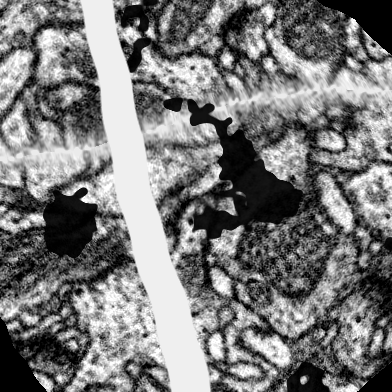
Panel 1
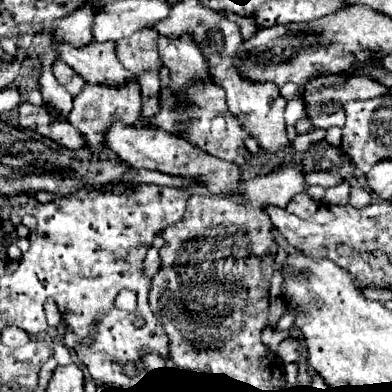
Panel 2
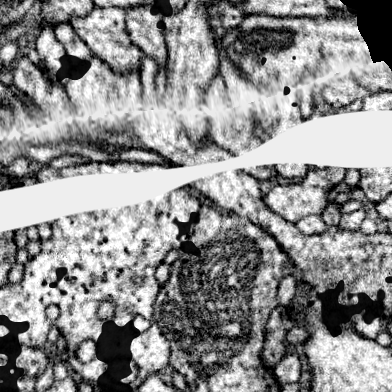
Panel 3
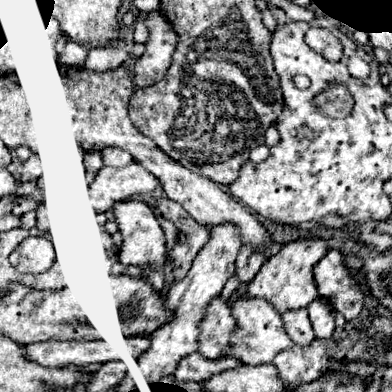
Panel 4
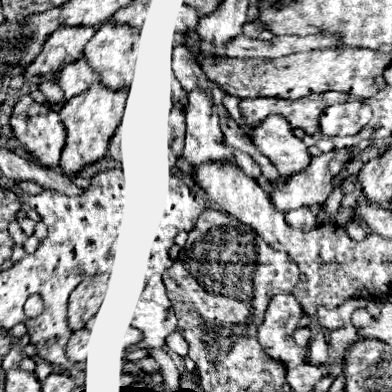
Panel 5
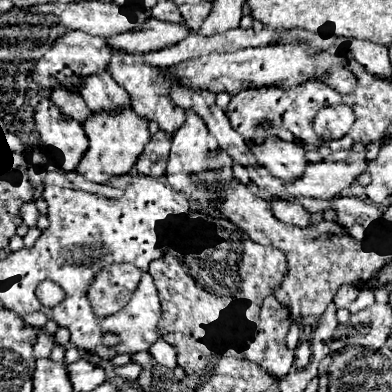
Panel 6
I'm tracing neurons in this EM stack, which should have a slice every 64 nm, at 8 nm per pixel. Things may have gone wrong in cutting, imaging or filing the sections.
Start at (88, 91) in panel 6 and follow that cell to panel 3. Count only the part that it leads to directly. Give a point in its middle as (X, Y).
(77, 50)

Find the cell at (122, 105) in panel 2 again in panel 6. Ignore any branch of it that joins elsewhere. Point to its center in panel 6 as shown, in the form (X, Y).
(117, 143)

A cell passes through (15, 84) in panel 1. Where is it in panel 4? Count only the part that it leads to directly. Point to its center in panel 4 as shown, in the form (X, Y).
(262, 383)

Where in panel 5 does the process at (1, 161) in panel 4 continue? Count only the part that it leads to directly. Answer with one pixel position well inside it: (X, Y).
(382, 221)

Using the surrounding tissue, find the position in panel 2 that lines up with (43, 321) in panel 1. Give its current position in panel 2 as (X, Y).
(2, 213)

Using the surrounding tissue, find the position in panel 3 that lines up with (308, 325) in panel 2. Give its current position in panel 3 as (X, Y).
(305, 350)

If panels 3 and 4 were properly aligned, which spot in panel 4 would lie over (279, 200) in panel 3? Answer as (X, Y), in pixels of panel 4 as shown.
(149, 183)

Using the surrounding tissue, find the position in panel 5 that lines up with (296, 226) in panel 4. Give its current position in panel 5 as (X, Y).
(97, 168)

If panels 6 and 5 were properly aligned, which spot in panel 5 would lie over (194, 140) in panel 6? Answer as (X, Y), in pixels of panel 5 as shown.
(207, 132)

